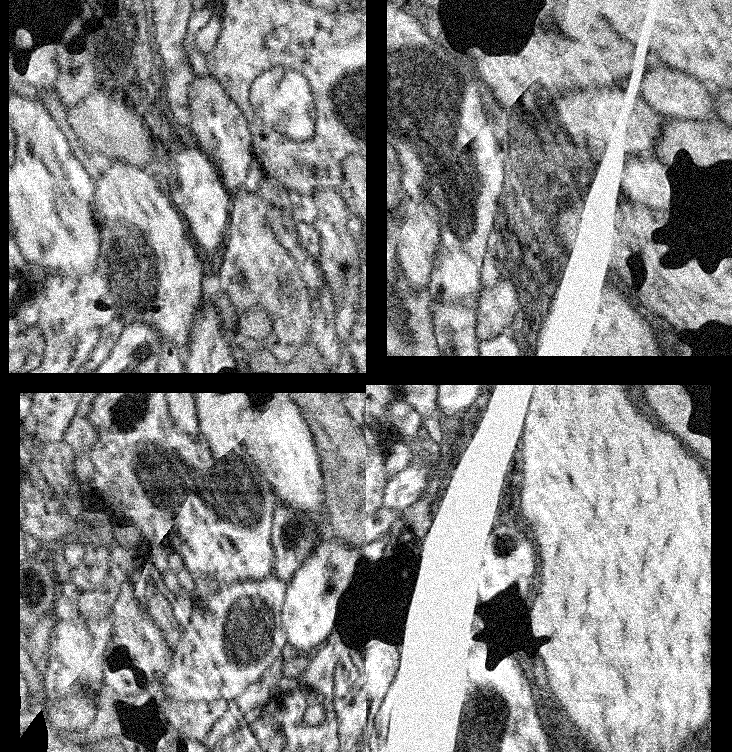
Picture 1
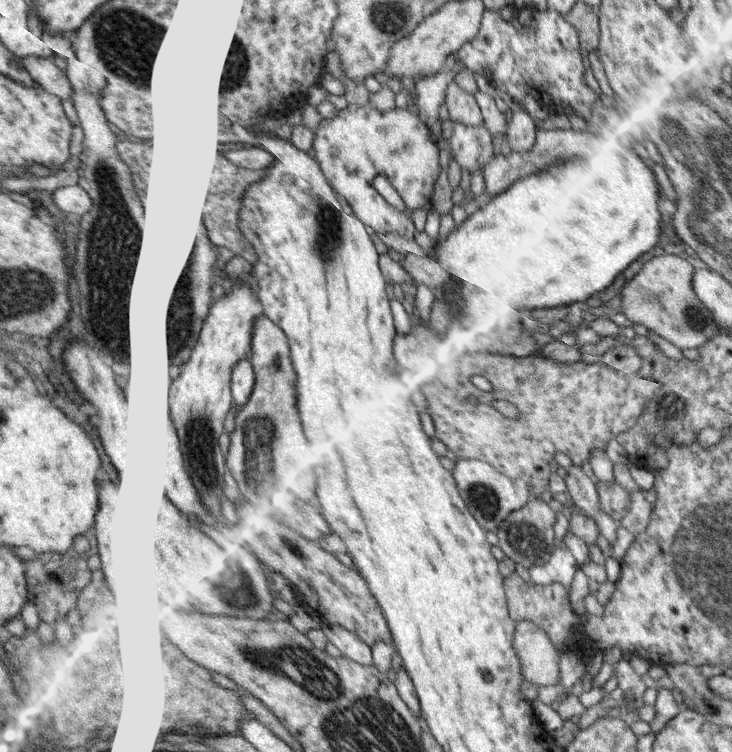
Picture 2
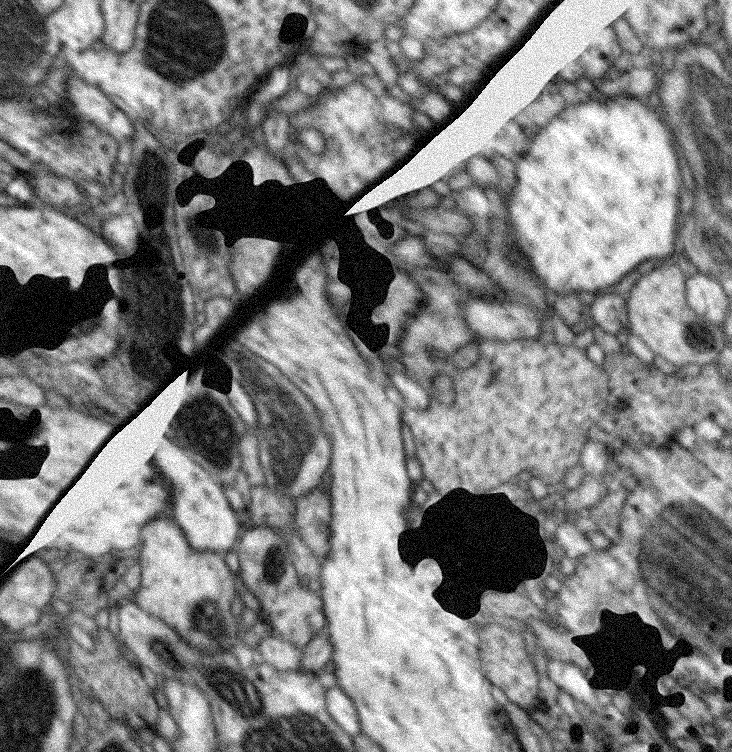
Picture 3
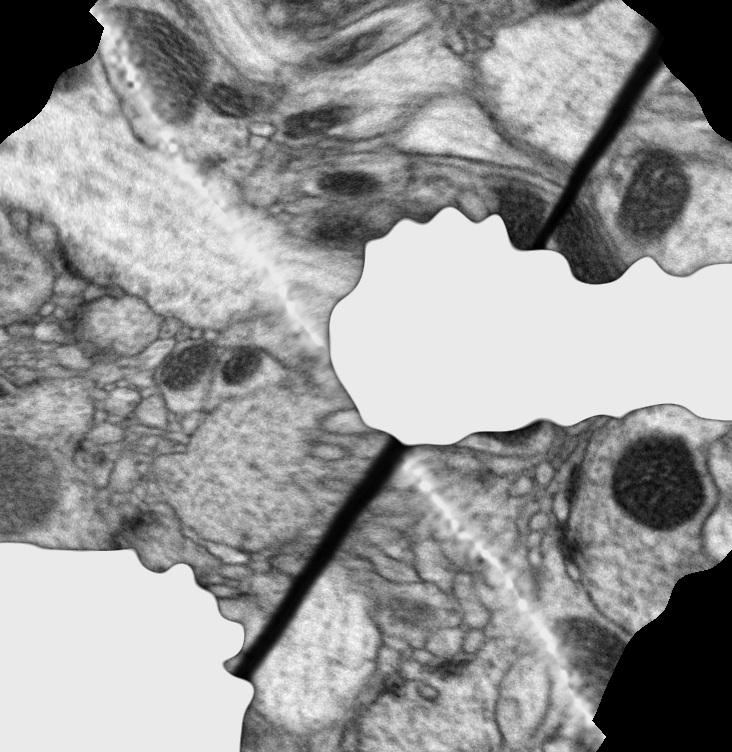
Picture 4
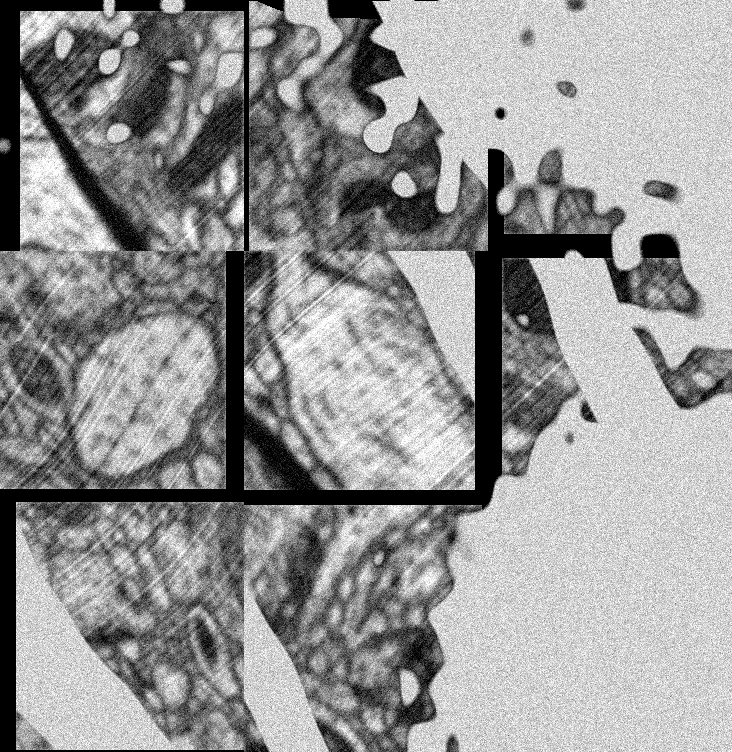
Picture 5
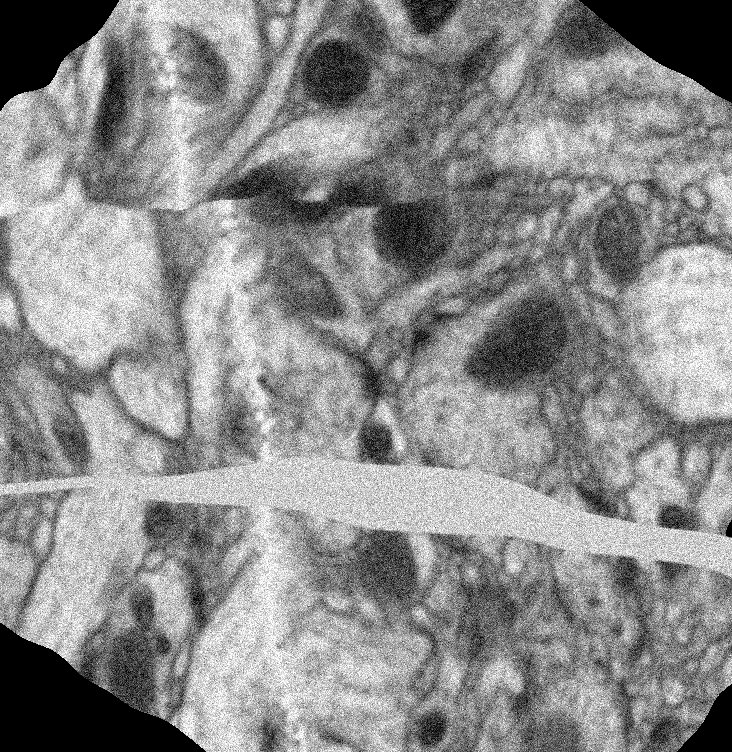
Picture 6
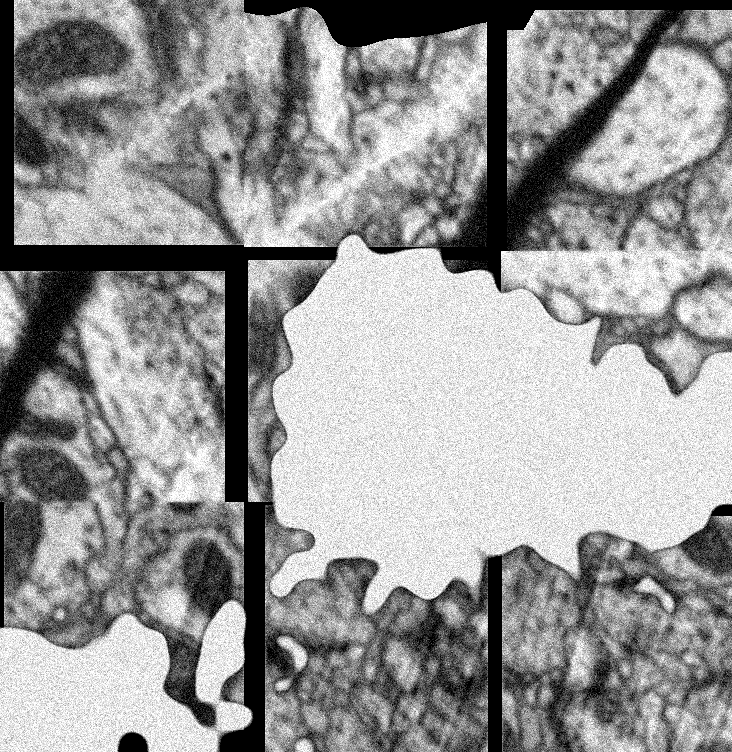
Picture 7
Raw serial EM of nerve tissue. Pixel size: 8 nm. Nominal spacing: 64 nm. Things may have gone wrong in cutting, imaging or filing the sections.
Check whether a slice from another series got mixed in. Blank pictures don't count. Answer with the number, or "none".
1

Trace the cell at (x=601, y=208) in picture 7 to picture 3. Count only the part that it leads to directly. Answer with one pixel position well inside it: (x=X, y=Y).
(x=609, y=313)

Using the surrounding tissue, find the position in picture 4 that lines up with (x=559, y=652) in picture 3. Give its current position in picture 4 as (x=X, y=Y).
(x=95, y=361)

